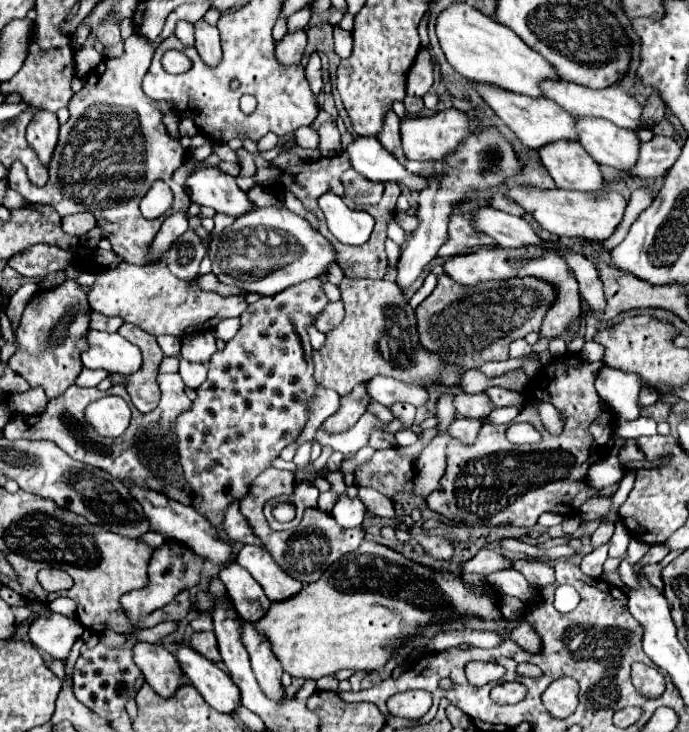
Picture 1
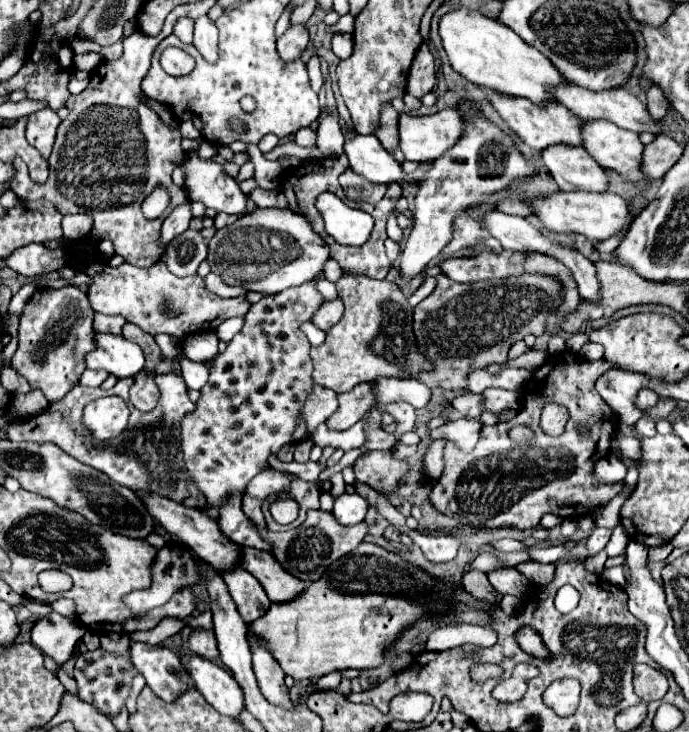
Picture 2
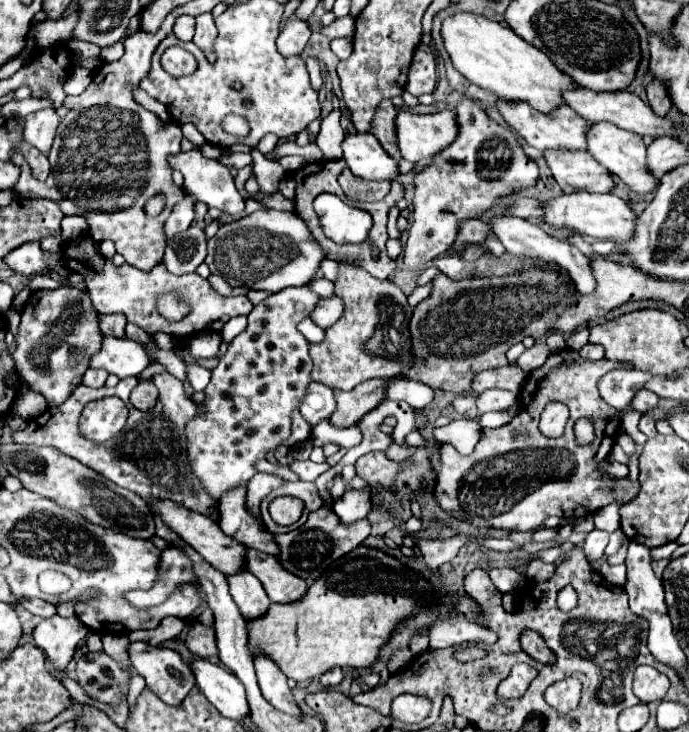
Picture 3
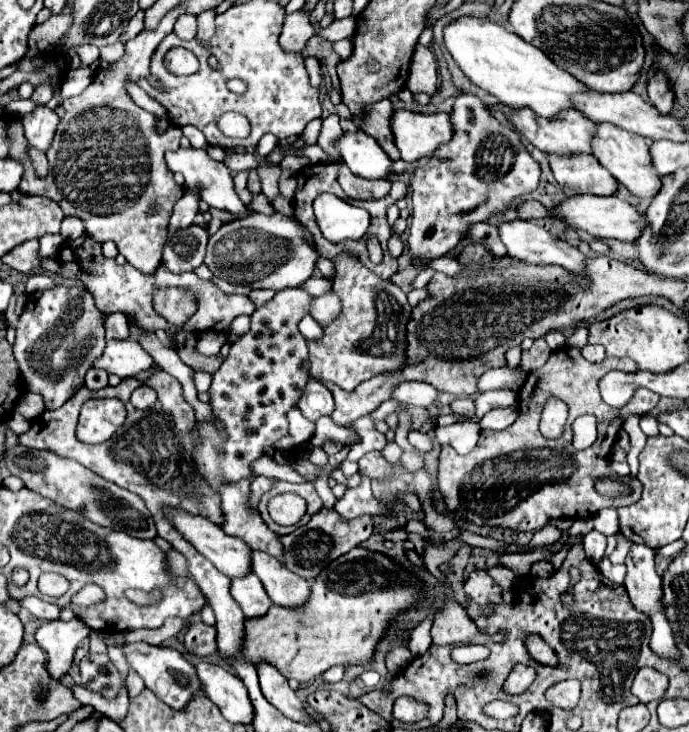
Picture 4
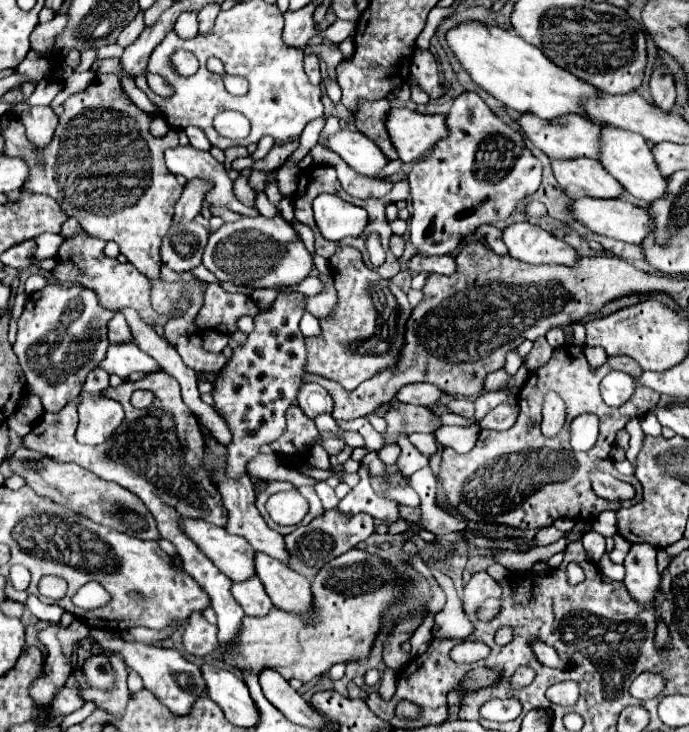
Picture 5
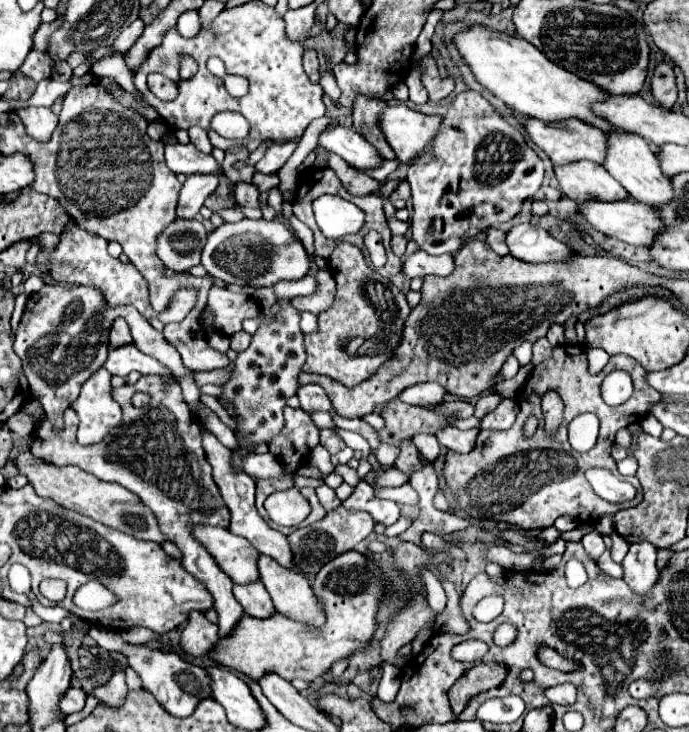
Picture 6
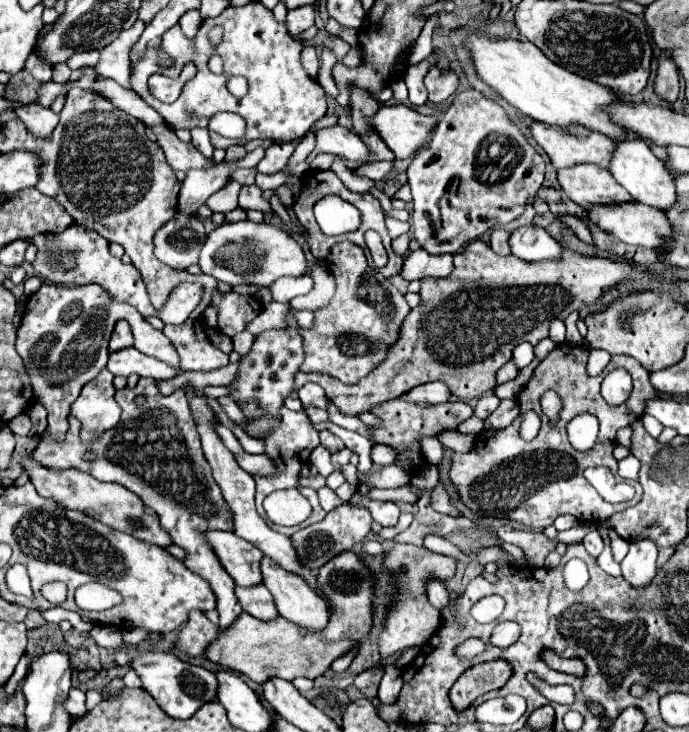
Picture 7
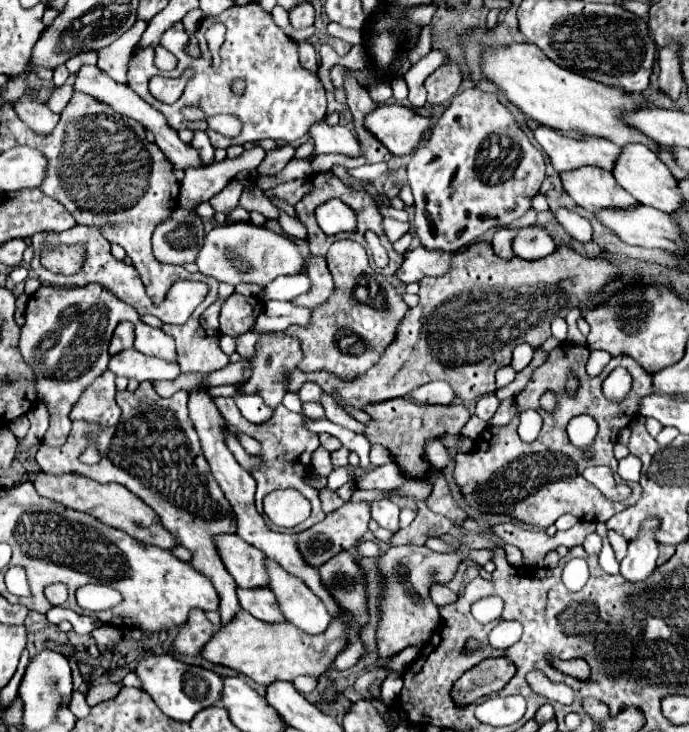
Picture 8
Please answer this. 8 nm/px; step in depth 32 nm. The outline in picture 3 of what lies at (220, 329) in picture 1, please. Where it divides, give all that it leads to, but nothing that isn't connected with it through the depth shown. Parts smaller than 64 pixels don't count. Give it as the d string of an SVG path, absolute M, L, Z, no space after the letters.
M238 316L238 318L232 318L224 328L222 328L222 338L224 338L224 342L232 342L234 340L234 336L238 336L240 332L244 332L244 328L246 328L246 324L248 324L248 318L246 316Z

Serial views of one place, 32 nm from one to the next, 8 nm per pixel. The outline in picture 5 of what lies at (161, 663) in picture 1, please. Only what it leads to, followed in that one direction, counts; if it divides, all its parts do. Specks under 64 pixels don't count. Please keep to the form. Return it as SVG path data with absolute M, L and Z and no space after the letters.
M92 628L90 638L94 638L94 642L98 642L100 646L109 651L120 652L124 656L126 664L140 674L140 678L144 680L144 688L154 692L154 696L164 706L168 706L168 710L172 710L172 714L176 714L176 716L186 716L192 710L192 704L196 702L196 698L206 694L206 684L204 684L204 678L200 676L200 668L190 664L188 660L184 660L180 656L180 652L176 652L176 650L156 648L156 646L148 646L148 644L138 644L138 642L124 642L117 633L102 630L102 628L98 628L98 630Z

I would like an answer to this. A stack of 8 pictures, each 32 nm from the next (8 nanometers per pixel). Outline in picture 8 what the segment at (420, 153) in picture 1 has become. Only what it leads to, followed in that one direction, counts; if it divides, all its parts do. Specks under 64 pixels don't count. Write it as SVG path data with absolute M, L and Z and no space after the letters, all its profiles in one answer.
M378 104L364 118L364 128L394 156L412 154L430 126L430 118L416 114L404 104Z

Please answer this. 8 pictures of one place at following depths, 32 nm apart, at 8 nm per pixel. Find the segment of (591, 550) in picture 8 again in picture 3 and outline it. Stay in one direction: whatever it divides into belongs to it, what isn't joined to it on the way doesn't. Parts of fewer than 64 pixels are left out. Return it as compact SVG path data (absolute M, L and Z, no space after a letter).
M592 530L586 540L584 540L584 552L586 552L586 558L590 562L598 560L602 554L604 554L604 548L608 544L608 532L602 532L602 530Z

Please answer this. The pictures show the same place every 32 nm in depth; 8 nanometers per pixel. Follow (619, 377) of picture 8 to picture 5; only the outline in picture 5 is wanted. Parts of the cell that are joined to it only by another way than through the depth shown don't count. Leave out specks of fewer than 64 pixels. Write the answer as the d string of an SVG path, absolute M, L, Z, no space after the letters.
M612 370L610 374L604 376L600 390L602 390L602 398L608 406L622 406L632 396L634 380L626 372Z

